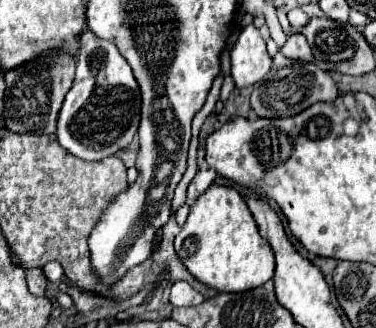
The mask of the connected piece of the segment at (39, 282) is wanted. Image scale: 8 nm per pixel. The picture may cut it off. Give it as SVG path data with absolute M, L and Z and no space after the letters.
M38 268L26 270L26 280L28 280L28 288L30 288L32 294L36 294L36 296L44 296L46 294L48 280L46 280L42 270L38 270Z

